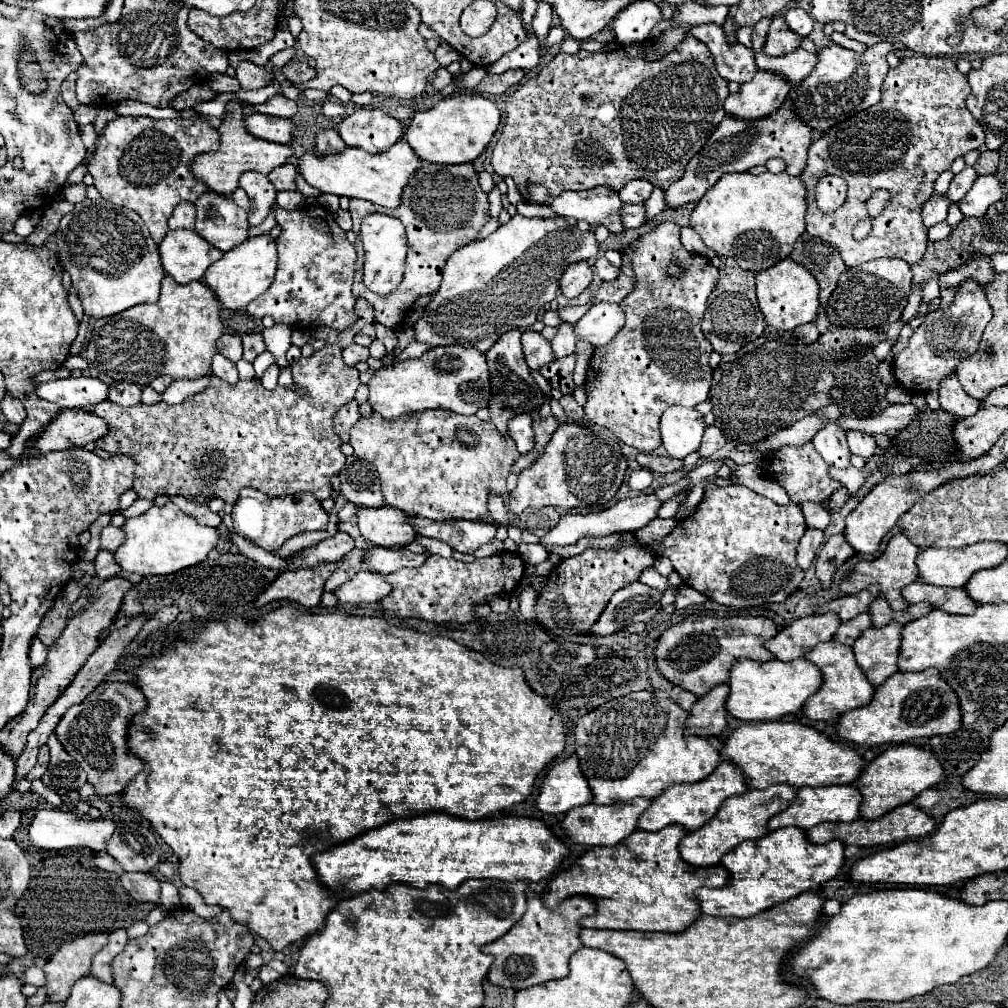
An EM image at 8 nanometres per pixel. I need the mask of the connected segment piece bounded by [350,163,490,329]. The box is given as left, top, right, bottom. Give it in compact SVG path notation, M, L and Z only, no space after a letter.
M422 163L422 167L408 179L404 187L402 201L396 209L380 207L376 203L364 199L350 199L350 215L352 215L353 231L360 231L362 217L368 213L386 213L398 217L408 235L408 257L404 279L396 293L392 295L376 295L366 289L363 283L364 249L361 239L356 239L356 277L354 277L354 297L364 297L376 309L376 321L382 325L396 329L406 315L406 309L412 307L414 299L420 295L432 295L442 281L442 267L450 253L460 249L462 245L474 241L480 229L490 219L488 215L488 195L482 191L478 183L478 175L472 163L460 165L438 165L438 163Z

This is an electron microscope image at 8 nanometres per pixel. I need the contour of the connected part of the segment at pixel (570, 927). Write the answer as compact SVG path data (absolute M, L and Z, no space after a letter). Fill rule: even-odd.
M584 895L568 897L556 909L548 909L540 897L528 899L528 909L522 919L502 937L484 945L484 953L494 957L488 971L488 981L500 987L512 987L516 991L532 985L546 983L550 979L562 979L568 975L570 957L584 947L580 943L580 919L596 913L596 903Z

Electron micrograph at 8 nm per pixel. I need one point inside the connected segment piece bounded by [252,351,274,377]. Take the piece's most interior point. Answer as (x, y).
(262, 362)

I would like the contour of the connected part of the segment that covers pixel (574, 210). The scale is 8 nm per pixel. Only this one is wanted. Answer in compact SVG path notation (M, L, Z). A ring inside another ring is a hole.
M530 185L528 191L530 191L530 195L532 195L532 199L536 203L550 205L562 217L572 217L576 221L584 221L592 229L596 229L598 225L604 225L610 231L612 237L624 233L624 223L622 223L622 207L624 207L624 201L620 199L618 191L612 191L608 187L596 187L596 189L588 189L588 191L564 191L556 199L550 199L548 193L546 193L546 189L542 185Z

